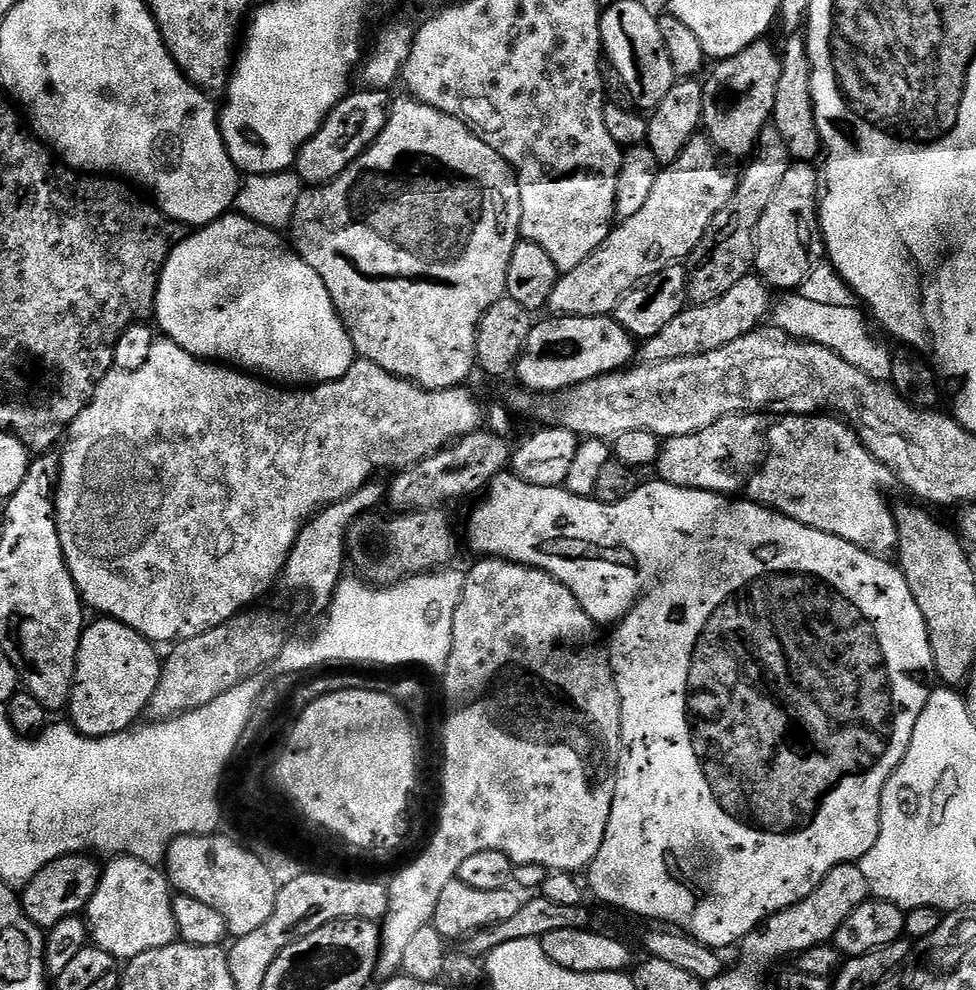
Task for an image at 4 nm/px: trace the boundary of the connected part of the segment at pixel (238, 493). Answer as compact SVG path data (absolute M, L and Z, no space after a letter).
M153 339L146 366L138 366L138 370L129 372L113 367L96 383L94 394L88 399L82 414L78 414L78 418L68 425L62 444L64 453L60 452L58 456L59 479L54 493L56 524L64 560L76 583L80 599L89 609L92 607L96 614L122 622L130 626L130 630L138 630L138 634L157 646L171 646L182 640L198 638L198 634L206 634L222 626L227 620L234 619L249 606L255 605L252 603L275 580L277 583L298 534L321 508L354 494L375 477L372 476L375 472L392 474L409 468L411 464L441 452L453 440L461 440L466 434L477 431L482 424L482 408L480 412L479 402L466 389L461 386L432 392L382 370L382 366L374 366L374 362L357 358L340 380L317 384L307 390L293 390L243 370L191 356L173 340Z

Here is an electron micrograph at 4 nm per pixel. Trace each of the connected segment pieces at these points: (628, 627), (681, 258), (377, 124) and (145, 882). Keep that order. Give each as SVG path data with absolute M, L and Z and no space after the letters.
M511 471L499 472L491 482L488 483L483 493L480 505L468 516L468 544L480 558L495 558L498 560L509 560L515 564L525 564L531 568L542 570L550 574L582 606L582 610L598 626L604 624L612 628L612 648L610 644L610 667L612 677L618 690L620 699L620 761L616 764L616 785L614 786L614 802L610 810L610 822L606 826L606 838L602 838L602 850L592 859L592 863L586 869L588 884L592 892L600 900L609 900L616 908L625 908L628 912L637 912L640 916L649 916L652 920L665 920L665 925L687 934L692 939L702 943L705 947L715 950L723 950L731 946L739 945L750 930L759 928L768 917L775 912L786 910L794 906L802 898L814 894L816 887L834 870L834 866L842 866L859 862L864 855L878 842L880 833L880 803L882 802L882 790L886 782L894 774L894 770L902 762L906 750L910 746L910 738L914 738L914 726L918 726L918 718L928 701L930 684L927 684L928 675L933 675L932 651L930 650L930 638L926 618L922 618L922 610L918 610L918 602L914 602L914 594L910 586L906 586L906 578L900 573L899 567L892 564L884 556L876 556L872 552L862 550L842 538L834 538L834 534L826 534L822 530L814 530L810 526L802 526L794 518L784 516L773 508L761 508L759 504L743 498L721 496L718 492L703 492L697 488L683 488L674 486L666 481L656 478L653 484L641 483L628 498L613 504L603 504L595 498L576 496L569 492L567 487L547 488L546 486L534 486L527 484L512 475Z
M700 134L693 136L676 161L657 171L654 190L650 190L650 198L642 210L632 220L619 221L593 255L557 279L547 309L553 315L572 317L611 315L623 296L637 284L643 284L666 266L687 261L702 242L718 210L732 201L738 187L735 175L716 168L716 159L718 153L711 140Z
M384 90L353 91L333 106L324 124L300 148L294 171L308 186L323 186L342 175L378 138L388 121L390 96Z
M117 856L103 865L94 894L86 909L86 923L91 943L97 948L106 950L114 959L121 962L130 961L148 950L170 946L178 940L176 923L172 913L173 889L167 875L157 865L147 864L133 856Z

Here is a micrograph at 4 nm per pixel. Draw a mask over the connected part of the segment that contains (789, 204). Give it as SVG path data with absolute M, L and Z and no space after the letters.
M808 162L789 163L786 174L762 210L754 233L752 267L773 290L796 290L814 265L812 243L818 240L818 172Z

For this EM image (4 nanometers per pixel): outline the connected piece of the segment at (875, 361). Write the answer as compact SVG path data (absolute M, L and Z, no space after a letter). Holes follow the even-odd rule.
M784 294L775 301L770 312L770 320L785 336L792 336L795 340L808 340L811 344L824 346L838 354L862 374L875 380L885 382L892 379L892 352L883 344L883 339L875 340L868 333L864 325L866 316L859 307L847 309L845 307L825 306L821 303L810 302L798 294ZM861 312L861 313L860 313Z

